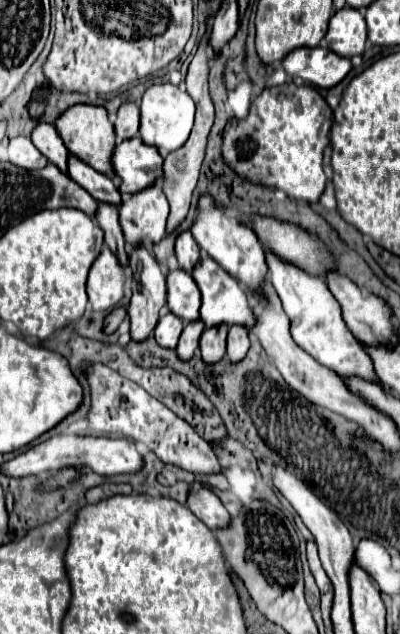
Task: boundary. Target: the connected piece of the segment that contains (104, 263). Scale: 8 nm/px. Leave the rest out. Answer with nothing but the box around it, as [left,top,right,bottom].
[88,245,126,311]

